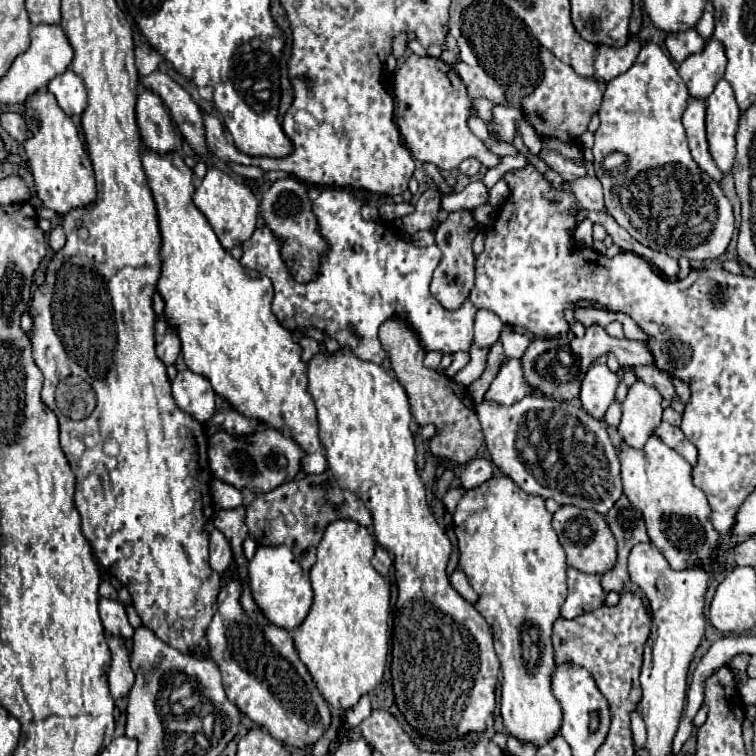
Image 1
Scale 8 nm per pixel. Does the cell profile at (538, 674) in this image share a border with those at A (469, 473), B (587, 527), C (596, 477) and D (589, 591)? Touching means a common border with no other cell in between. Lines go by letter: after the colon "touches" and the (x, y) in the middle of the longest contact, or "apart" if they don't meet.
A: touches (480, 484)
B: touches (559, 540)
C: touches (521, 487)
D: touches (566, 590)

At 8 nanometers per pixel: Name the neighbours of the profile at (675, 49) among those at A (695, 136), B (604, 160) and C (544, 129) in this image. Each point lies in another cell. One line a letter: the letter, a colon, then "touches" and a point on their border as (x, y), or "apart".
A: apart
B: touches (671, 59)
C: apart

